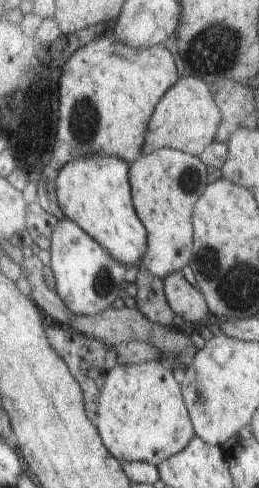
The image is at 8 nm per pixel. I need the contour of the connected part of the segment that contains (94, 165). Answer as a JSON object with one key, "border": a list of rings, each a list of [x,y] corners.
{"border":[[[94,155],[70,162],[58,178],[60,202],[68,214],[104,244],[122,264],[142,268],[150,250],[150,233],[136,208],[132,184],[133,163],[119,156]]]}

